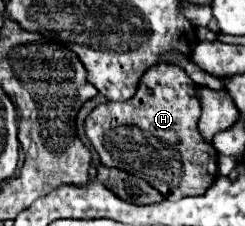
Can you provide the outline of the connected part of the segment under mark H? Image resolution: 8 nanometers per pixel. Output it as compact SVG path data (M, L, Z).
M156 64L152 70L144 72L136 94L128 102L104 102L98 104L90 116L84 120L86 138L96 148L100 162L104 166L120 168L128 174L144 178L150 186L154 186L168 200L180 200L184 196L204 194L206 188L216 180L216 150L210 142L204 142L198 132L200 118L200 102L194 96L194 82L188 74L174 64Z

